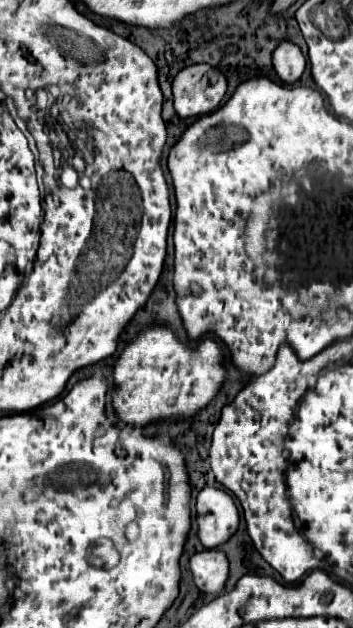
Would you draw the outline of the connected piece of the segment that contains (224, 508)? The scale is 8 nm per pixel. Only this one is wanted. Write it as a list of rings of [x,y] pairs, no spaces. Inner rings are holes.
[[[203,488],[195,502],[197,538],[205,548],[217,548],[227,542],[237,526],[239,512],[233,498],[219,488]]]

